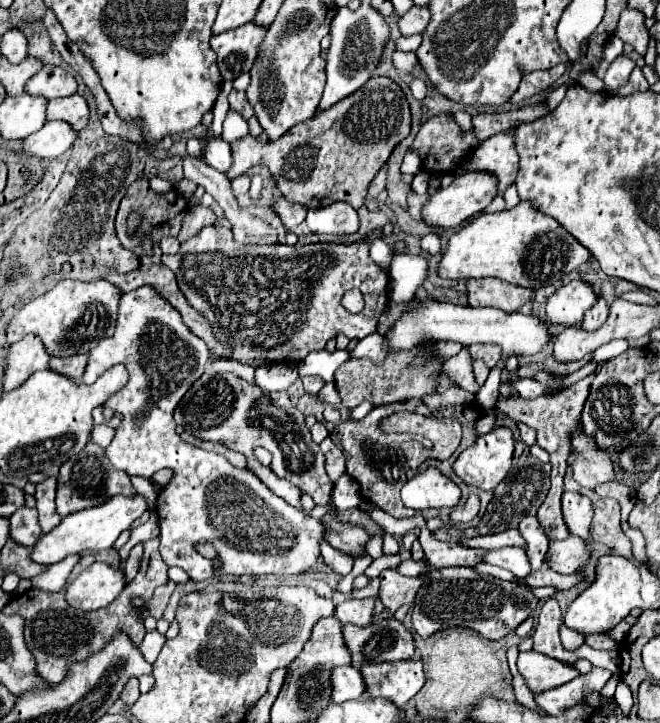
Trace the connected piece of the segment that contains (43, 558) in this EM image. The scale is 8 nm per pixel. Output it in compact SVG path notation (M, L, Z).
M114 496L108 502L94 506L94 508L86 508L80 512L74 512L66 518L62 518L62 522L50 532L50 534L42 534L38 538L38 542L34 544L30 558L36 564L42 566L50 566L56 564L60 560L64 560L70 554L80 554L80 552L100 552L110 548L116 538L130 528L130 524L142 514L146 512L146 500L144 496L136 496L136 498L126 498L126 496Z

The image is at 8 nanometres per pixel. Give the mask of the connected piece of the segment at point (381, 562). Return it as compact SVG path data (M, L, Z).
M380 556L378 560L374 560L370 564L370 568L366 570L366 576L372 578L374 576L374 570L388 570L388 568L398 568L402 562L400 556Z

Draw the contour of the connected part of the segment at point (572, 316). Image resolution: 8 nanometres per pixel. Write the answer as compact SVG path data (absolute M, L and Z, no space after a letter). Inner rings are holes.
M572 280L570 284L556 290L546 302L546 316L552 324L574 326L582 322L584 312L596 302L596 294L582 280Z

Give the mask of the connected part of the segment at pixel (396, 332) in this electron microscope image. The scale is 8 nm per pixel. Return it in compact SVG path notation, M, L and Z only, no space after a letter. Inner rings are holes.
M422 300L420 304L416 304L416 310L406 312L396 326L388 332L388 336L380 336L370 334L362 340L358 340L358 344L350 350L350 356L353 358L370 358L376 364L382 364L382 360L386 358L388 352L398 352L398 350L408 350L414 348L426 340L432 342L440 342L440 340L454 340L460 342L462 346L470 346L470 344L498 344L502 348L502 360L498 362L496 368L490 370L490 376L486 380L486 384L480 388L480 392L476 394L476 400L484 406L484 408L494 408L496 402L496 394L498 394L498 382L500 382L500 372L504 370L504 362L508 356L512 354L536 354L540 352L540 348L550 340L550 332L546 330L546 324L536 318L536 316L524 316L524 314L508 314L496 308L472 308L472 306L454 306L450 302L438 302L438 300Z

